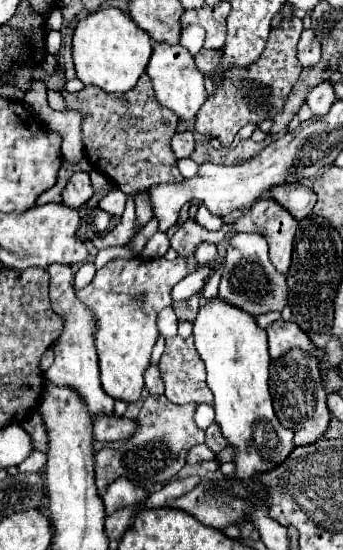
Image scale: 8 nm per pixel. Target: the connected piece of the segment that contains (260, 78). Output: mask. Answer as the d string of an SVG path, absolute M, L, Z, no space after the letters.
M286 17L280 21L278 27L271 28L268 47L262 51L258 63L254 63L246 73L234 73L234 77L230 77L226 85L216 87L216 93L208 97L206 103L200 107L194 121L194 129L200 135L216 137L224 147L230 147L236 133L246 123L256 125L264 119L274 119L276 113L282 111L282 105L302 71L302 65L296 57L296 45L300 33L302 33L302 19L298 17Z

